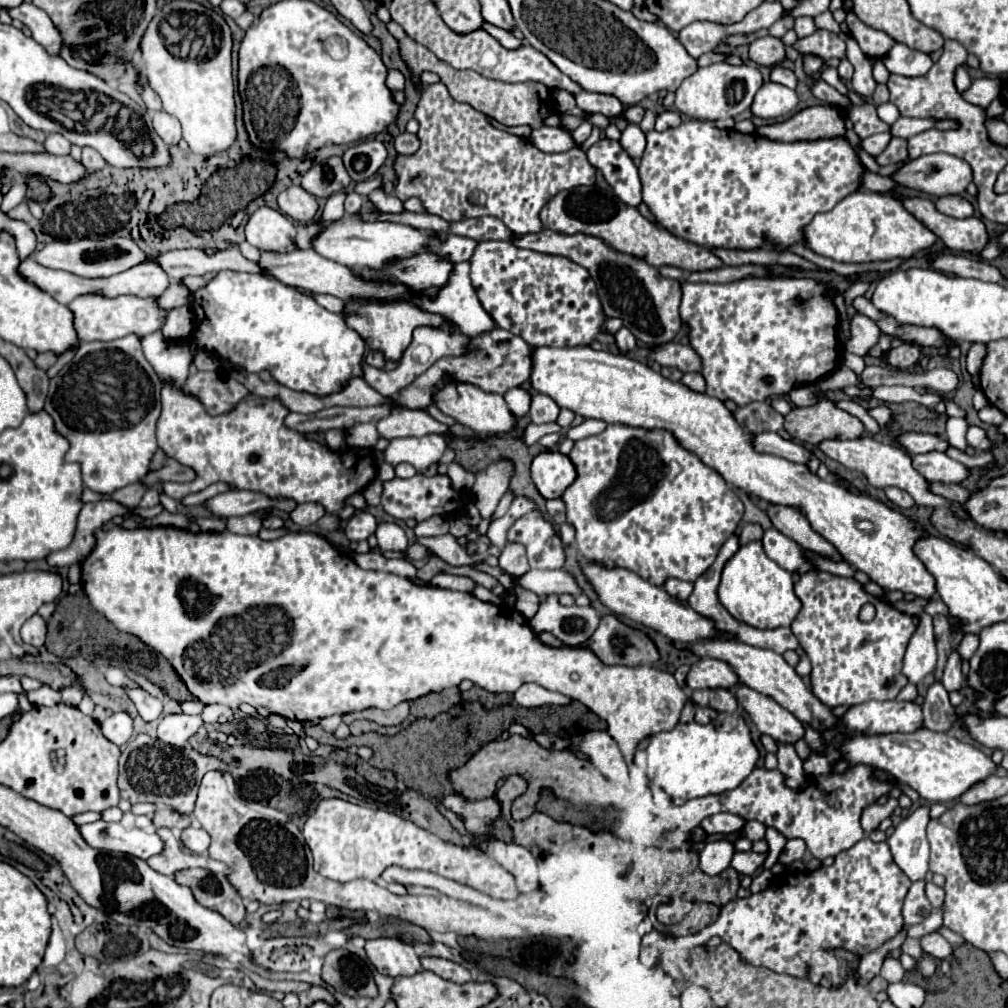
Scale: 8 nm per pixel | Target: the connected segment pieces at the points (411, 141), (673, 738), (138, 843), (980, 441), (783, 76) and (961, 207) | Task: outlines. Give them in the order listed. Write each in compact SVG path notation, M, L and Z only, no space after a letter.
M402 133L394 139L394 147L400 155L414 155L414 151L418 151L420 143L418 143L418 137L412 135L412 133Z
M718 713L718 717L706 725L696 721L678 723L672 731L656 733L646 747L646 753L648 777L668 795L680 799L732 791L750 771L754 771L760 759L760 751L750 737L750 727L740 713Z
M106 821L88 823L80 827L80 833L90 847L134 855L144 861L164 851L164 841L156 833L146 833L136 827L126 831L118 823L106 823Z
M968 427L966 441L968 441L970 447L974 447L978 451L988 451L990 449L990 441L986 439L986 435L984 435L984 431L980 427Z
M774 67L772 69L772 77L770 77L774 83L780 83L780 85L786 85L786 87L790 87L790 89L796 89L796 85L798 85L798 79L796 79L796 75L790 71L790 69L786 69L786 67Z
M944 195L938 197L934 201L934 207L948 215L948 217L956 217L956 219L966 219L972 217L972 203L968 199L964 199L962 195Z

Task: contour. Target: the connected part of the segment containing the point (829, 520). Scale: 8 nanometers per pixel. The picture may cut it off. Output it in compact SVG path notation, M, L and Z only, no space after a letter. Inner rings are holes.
M590 345L562 349L532 347L530 359L532 387L538 393L552 397L560 407L606 423L672 431L684 449L696 453L708 467L718 471L726 483L750 493L762 503L804 511L812 529L830 541L844 561L854 569L864 571L884 591L912 593L922 599L936 597L938 589L934 577L926 571L926 565L918 555L914 555L914 543L926 535L914 519L868 493L852 493L830 477L820 479L808 465L754 451L754 433L736 423L734 413L728 411L720 399L670 381L634 357L614 355L604 349L596 351ZM856 519L870 519L876 525L876 533L860 533L854 527Z

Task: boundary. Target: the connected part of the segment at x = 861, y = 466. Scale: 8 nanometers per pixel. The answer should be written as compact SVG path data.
M860 437L860 439L852 439L852 441L838 441L838 439L832 439L832 441L822 441L820 445L820 451L826 453L830 459L842 463L846 469L852 469L852 471L860 471L864 473L864 477L868 479L868 483L872 487L888 487L888 485L894 485L898 489L904 489L912 495L912 499L918 503L918 505L924 505L924 507L942 507L946 505L946 499L944 497L938 497L938 495L932 495L928 491L928 483L926 479L914 471L912 467L912 461L910 461L910 455L900 449L900 447L894 447L894 445L884 445L880 441L874 441L872 437Z

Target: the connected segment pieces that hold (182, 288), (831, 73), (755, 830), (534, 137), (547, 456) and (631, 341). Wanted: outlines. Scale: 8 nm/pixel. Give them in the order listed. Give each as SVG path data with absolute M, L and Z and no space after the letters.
M172 281L170 287L160 295L158 305L164 307L164 309L174 309L174 307L190 305L190 295L192 295L192 291L182 281Z
M826 67L824 71L822 71L822 75L820 75L826 83L830 83L834 89L838 89L838 91L842 91L842 95L844 93L848 93L846 89L844 89L844 83L838 79L838 71L834 69L834 67Z
M748 821L748 823L744 825L744 829L742 829L742 835L748 837L750 841L760 841L760 839L764 839L764 833L766 833L766 827L764 827L762 823L758 823L758 821Z
M538 127L532 131L530 141L540 151L546 151L546 153L562 153L562 151L570 151L578 147L572 133L558 127Z
M544 451L532 461L532 479L544 499L560 497L566 487L576 479L572 461L558 451Z
M622 327L622 329L614 335L614 343L616 343L616 347L618 347L620 353L630 353L630 351L636 349L636 339L634 339L634 335L632 335L626 327Z

